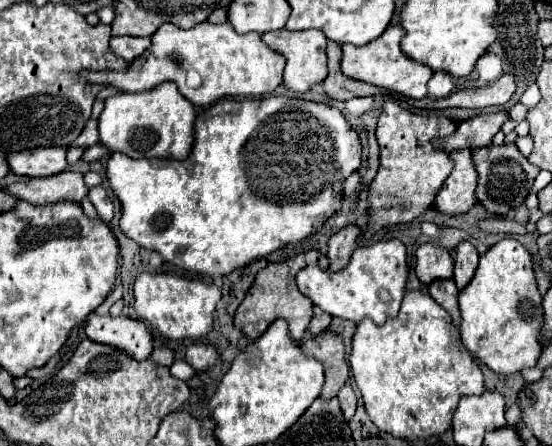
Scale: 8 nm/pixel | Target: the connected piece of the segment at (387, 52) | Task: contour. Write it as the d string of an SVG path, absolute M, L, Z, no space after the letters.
M389 26L387 32L383 32L383 36L379 36L379 40L373 40L371 44L365 44L365 46L345 44L343 46L343 60L341 60L343 74L353 80L363 80L367 84L381 86L381 88L399 92L409 98L425 98L427 96L427 82L433 76L433 70L427 68L425 64L419 64L419 62L407 58L401 52L399 44L401 44L403 36L405 36L405 32L401 26Z

